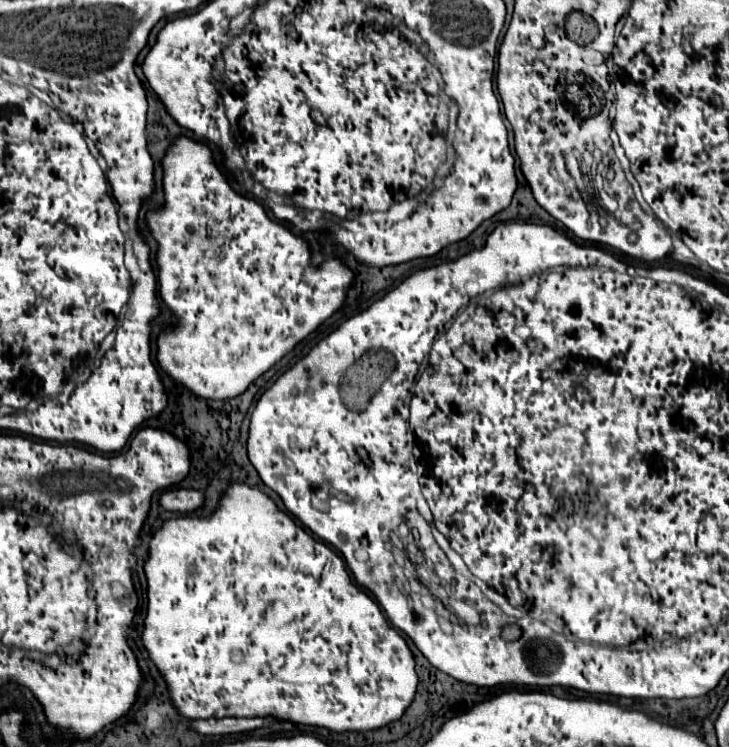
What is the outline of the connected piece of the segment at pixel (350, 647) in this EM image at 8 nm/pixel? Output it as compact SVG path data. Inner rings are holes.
M229 485L225 491L219 509L209 517L179 517L169 519L163 527L153 535L149 543L149 559L145 563L147 575L147 617L143 631L143 645L151 655L151 661L163 673L171 699L181 715L187 719L209 719L209 717L267 717L275 715L293 723L303 725L319 725L331 731L369 731L379 729L403 715L407 705L414 699L418 686L415 671L415 659L402 635L387 625L387 619L379 605L363 593L345 567L341 555L337 555L323 541L307 533L299 527L285 511L281 511L271 497L261 493L259 489L251 489L247 485ZM195 565L197 573L187 575L187 567Z

